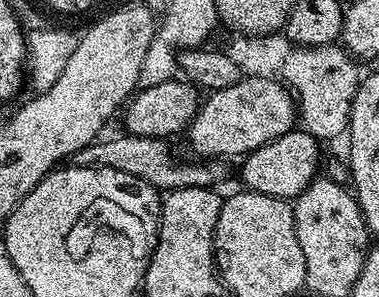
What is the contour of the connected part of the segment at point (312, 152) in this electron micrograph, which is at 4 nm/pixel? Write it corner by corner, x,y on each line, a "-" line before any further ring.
295,128
284,136
256,148
241,159
242,178
246,181
243,182
245,189
287,200
297,198
310,187
315,178
319,177
318,146
319,139
312,137
307,130

